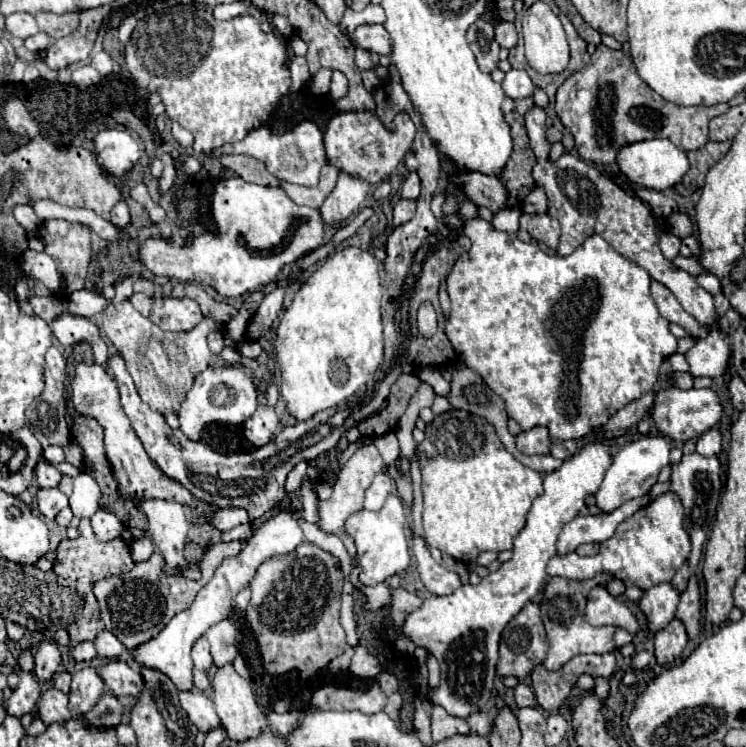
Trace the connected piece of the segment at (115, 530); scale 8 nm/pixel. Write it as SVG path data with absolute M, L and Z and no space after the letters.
M100 509L100 511L96 511L96 513L92 515L92 529L94 529L94 533L96 533L96 537L98 537L100 541L110 541L110 539L120 537L124 525L122 525L122 521L116 517L116 513L112 513L112 511L102 511L102 509Z

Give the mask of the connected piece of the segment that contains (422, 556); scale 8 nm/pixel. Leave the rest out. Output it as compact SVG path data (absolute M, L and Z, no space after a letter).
M414 537L414 545L412 545L412 551L416 555L416 561L418 561L418 573L420 573L420 579L424 583L424 587L440 597L440 595L450 595L452 591L456 591L456 587L460 587L460 579L456 573L452 571L446 571L444 567L440 567L428 553L426 545L424 545L424 539L420 537Z

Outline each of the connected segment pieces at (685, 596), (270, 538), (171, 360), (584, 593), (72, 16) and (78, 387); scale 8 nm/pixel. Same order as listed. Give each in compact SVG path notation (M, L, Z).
M692 575L686 591L680 597L676 617L686 625L690 639L698 637L700 633L700 585L698 585L696 575Z
M280 511L278 515L270 517L250 539L248 539L248 547L244 551L240 551L234 557L228 557L222 561L222 565L216 569L214 577L210 579L210 583L206 583L200 593L196 595L196 601L192 603L192 607L188 611L178 613L154 639L142 643L140 647L132 649L132 657L140 667L148 667L154 671L160 671L164 675L168 675L172 679L172 683L182 689L188 691L192 689L192 659L190 659L190 649L194 645L194 641L198 637L202 637L210 625L222 621L228 617L228 613L234 607L234 597L240 589L244 589L256 569L270 557L274 555L284 555L294 551L300 543L304 541L304 533L300 527L300 521L290 513L290 511Z
M122 301L110 303L104 309L102 329L118 349L120 357L126 361L126 369L136 383L140 399L162 415L176 415L180 403L184 401L184 395L188 395L188 391L192 389L194 377L208 367L210 349L206 335L212 329L222 329L222 325L212 319L202 319L202 323L190 331L164 331L142 313L138 313L134 305L130 305L130 301Z
M552 577L544 589L544 599L540 603L542 609L542 623L546 627L548 635L548 655L544 659L544 667L554 671L560 669L568 659L572 659L578 653L610 653L616 651L614 645L614 633L616 627L592 627L586 621L584 609L588 603L590 591L596 587L594 579L586 581L570 581L564 577Z
M38 13L36 21L40 25L40 31L48 33L52 39L60 39L64 35L70 35L78 27L78 13Z
M78 363L76 365L76 373L74 373L74 379L72 379L72 401L74 401L74 407L80 415L94 417L104 427L106 455L108 455L108 461L110 461L110 465L116 473L116 481L118 481L118 489L120 489L122 497L128 497L128 499L138 499L138 497L174 499L182 505L194 507L194 511L198 515L218 509L216 505L208 505L204 501L194 499L192 493L186 487L182 487L174 479L168 479L164 473L158 471L156 465L152 465L152 461L150 461L148 453L144 451L140 439L132 431L132 425L128 423L128 417L124 415L124 409L120 407L120 393L116 391L116 383L104 371L102 365L96 365L96 363L92 363L92 365Z

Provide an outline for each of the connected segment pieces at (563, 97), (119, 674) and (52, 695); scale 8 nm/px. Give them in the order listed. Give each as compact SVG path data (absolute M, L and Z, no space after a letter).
M598 45L590 65L570 75L556 93L556 113L574 135L578 155L594 165L614 163L618 147L654 137L666 137L684 151L700 149L708 143L708 121L728 109L728 103L680 107L662 99L640 79L636 67L622 51L612 51L606 45Z
M110 661L108 665L100 667L100 675L102 675L106 687L116 697L122 697L122 695L140 697L144 681L136 667L130 667L128 663L122 663L122 661Z
M58 689L44 691L38 701L38 717L42 719L44 725L70 721L72 713L68 711L68 695L64 695Z

